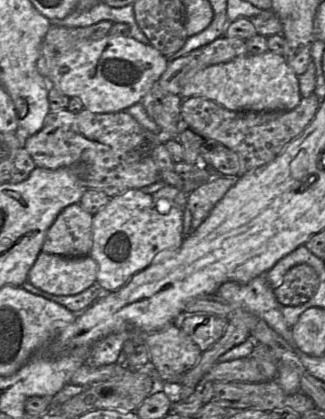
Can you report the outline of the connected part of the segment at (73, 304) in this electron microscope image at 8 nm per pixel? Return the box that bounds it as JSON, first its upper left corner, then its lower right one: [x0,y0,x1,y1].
[21,281,109,314]

